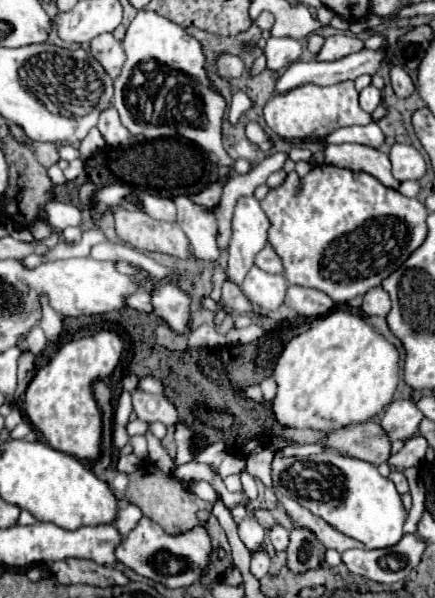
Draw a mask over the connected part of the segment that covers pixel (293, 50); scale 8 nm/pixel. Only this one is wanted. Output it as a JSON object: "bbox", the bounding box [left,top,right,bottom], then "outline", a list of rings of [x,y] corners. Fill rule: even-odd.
{"bbox":[264,37,302,71],"outline":[[[270,37],[266,41],[266,47],[264,47],[266,69],[280,71],[280,69],[292,65],[294,61],[298,61],[300,53],[302,53],[300,41],[296,41],[296,39],[276,39],[276,37]]]}

